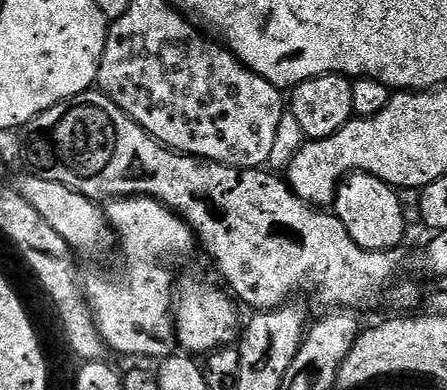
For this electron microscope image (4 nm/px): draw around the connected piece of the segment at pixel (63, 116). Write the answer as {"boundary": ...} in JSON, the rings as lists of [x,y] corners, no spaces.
{"boundary":[[[88,91],[57,103],[24,125],[21,136],[23,161],[36,177],[61,183],[92,199],[153,197],[173,210],[186,221],[201,249],[219,268],[222,284],[251,311],[277,309],[288,304],[294,293],[308,293],[321,304],[328,305],[326,308],[331,311],[360,311],[382,299],[391,276],[399,269],[398,252],[373,251],[353,243],[349,231],[345,231],[345,223],[341,223],[334,212],[302,201],[282,176],[263,167],[237,169],[234,165],[218,165],[215,161],[204,161],[168,149],[160,141],[154,141],[104,93]]]}

